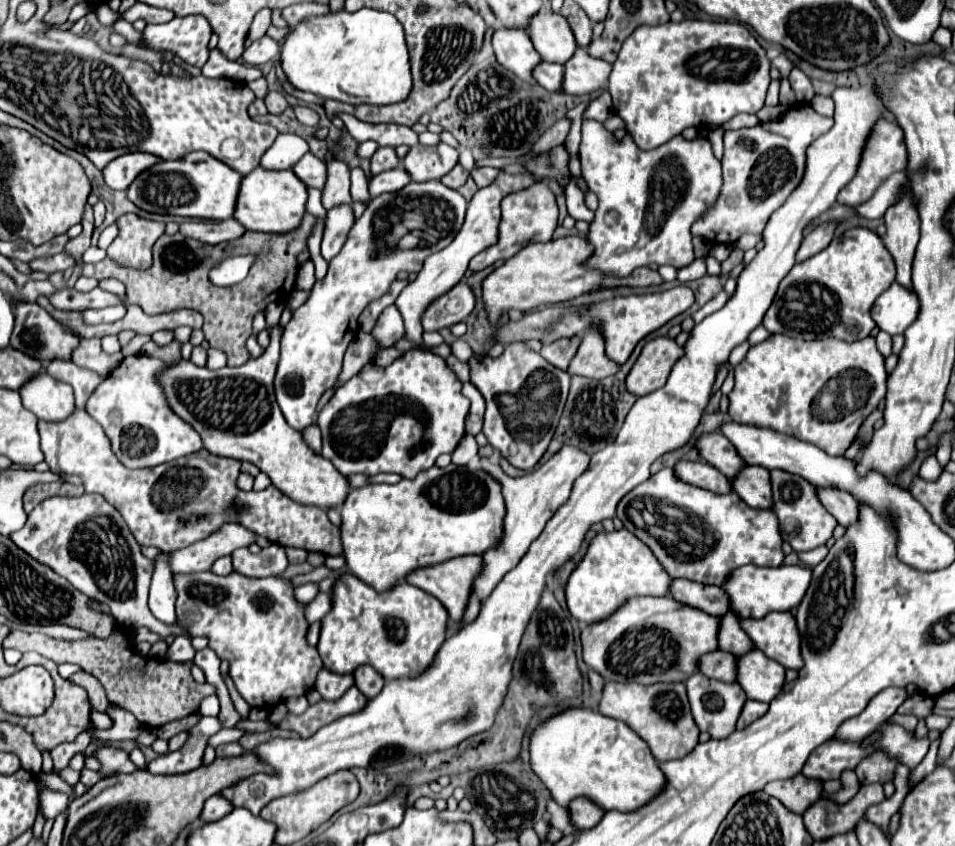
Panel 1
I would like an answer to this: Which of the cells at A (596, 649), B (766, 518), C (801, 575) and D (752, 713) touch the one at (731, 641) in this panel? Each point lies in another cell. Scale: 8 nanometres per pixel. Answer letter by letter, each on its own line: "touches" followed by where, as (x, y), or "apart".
A: touches (716, 633)
B: apart
C: touches (735, 614)
D: apart

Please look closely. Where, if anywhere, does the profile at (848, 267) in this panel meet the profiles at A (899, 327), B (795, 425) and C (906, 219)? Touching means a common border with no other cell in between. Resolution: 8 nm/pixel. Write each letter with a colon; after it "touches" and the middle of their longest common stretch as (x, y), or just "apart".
A: touches (874, 302)
B: touches (819, 338)
C: touches (891, 260)

